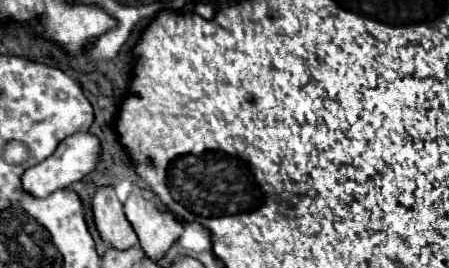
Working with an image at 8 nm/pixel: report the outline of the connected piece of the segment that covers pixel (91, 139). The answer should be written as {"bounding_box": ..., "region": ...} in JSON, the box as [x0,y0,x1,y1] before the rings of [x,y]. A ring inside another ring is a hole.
{"bounding_box":[22,132,102,198],"region":[[[76,132],[68,138],[64,138],[52,156],[48,156],[44,162],[40,162],[24,172],[22,188],[38,198],[44,198],[60,188],[68,188],[72,182],[82,180],[86,174],[90,174],[96,168],[96,164],[100,162],[100,154],[102,154],[102,144],[100,144],[98,136],[94,136],[90,132]]]}

